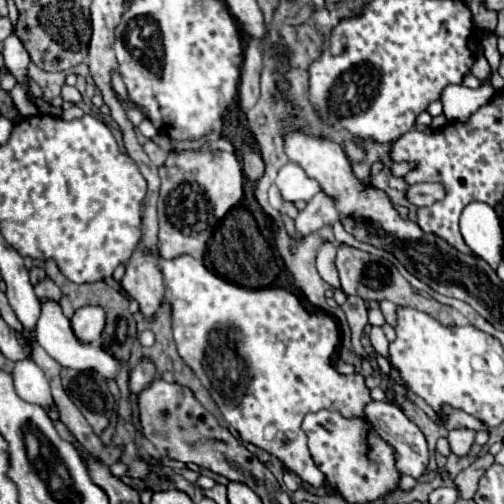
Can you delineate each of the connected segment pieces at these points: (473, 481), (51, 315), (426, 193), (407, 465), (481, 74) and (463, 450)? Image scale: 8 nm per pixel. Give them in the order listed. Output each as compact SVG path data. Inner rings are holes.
M483 455L477 461L473 461L469 467L465 467L457 477L455 477L455 489L459 491L459 495L463 499L471 499L477 491L477 483L481 479L481 475L485 473L485 469L489 469L493 465L493 455Z
M47 301L47 303L41 305L41 317L39 317L39 323L37 323L37 341L63 367L77 369L77 371L93 369L99 375L103 375L105 379L115 379L121 373L123 363L119 359L113 359L113 355L109 355L109 351L105 351L101 345L85 343L85 341L81 341L81 339L77 339L73 335L71 323L61 313L61 307L57 303L53 303L53 301Z
M415 183L407 189L407 199L409 203L423 207L423 205L431 205L437 199L441 199L445 195L443 185L439 183Z
M369 401L365 405L365 417L373 423L377 433L395 447L399 471L419 479L429 459L427 441L421 429L409 421L397 405L385 401Z
M484 56L477 57L473 65L473 71L471 71L479 81L487 79L491 75L491 67Z
M457 429L457 431L449 431L447 435L449 439L449 447L451 447L451 453L455 453L457 457L465 457L475 441L475 431L469 431L469 429Z

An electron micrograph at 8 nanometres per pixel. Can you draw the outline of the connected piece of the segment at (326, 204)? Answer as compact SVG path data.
M317 193L307 203L307 207L297 215L295 229L301 235L309 235L309 233L321 229L323 225L333 225L337 219L339 219L339 215L337 215L337 207L335 207L333 199L329 199L329 195Z

